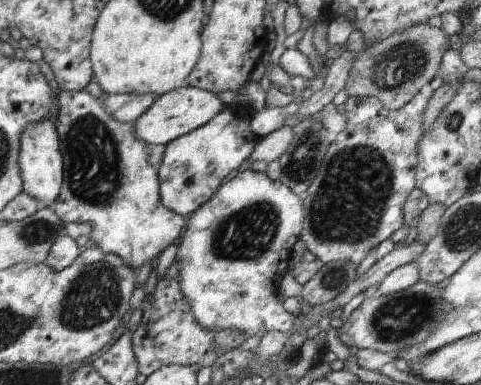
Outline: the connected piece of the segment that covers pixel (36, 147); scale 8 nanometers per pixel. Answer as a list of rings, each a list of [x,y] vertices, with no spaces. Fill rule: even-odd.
[[[49,119],[30,125],[21,138],[20,164],[25,182],[24,192],[37,198],[42,206],[52,208],[52,204],[61,196],[65,177],[65,160],[61,151],[61,138],[57,125]]]

